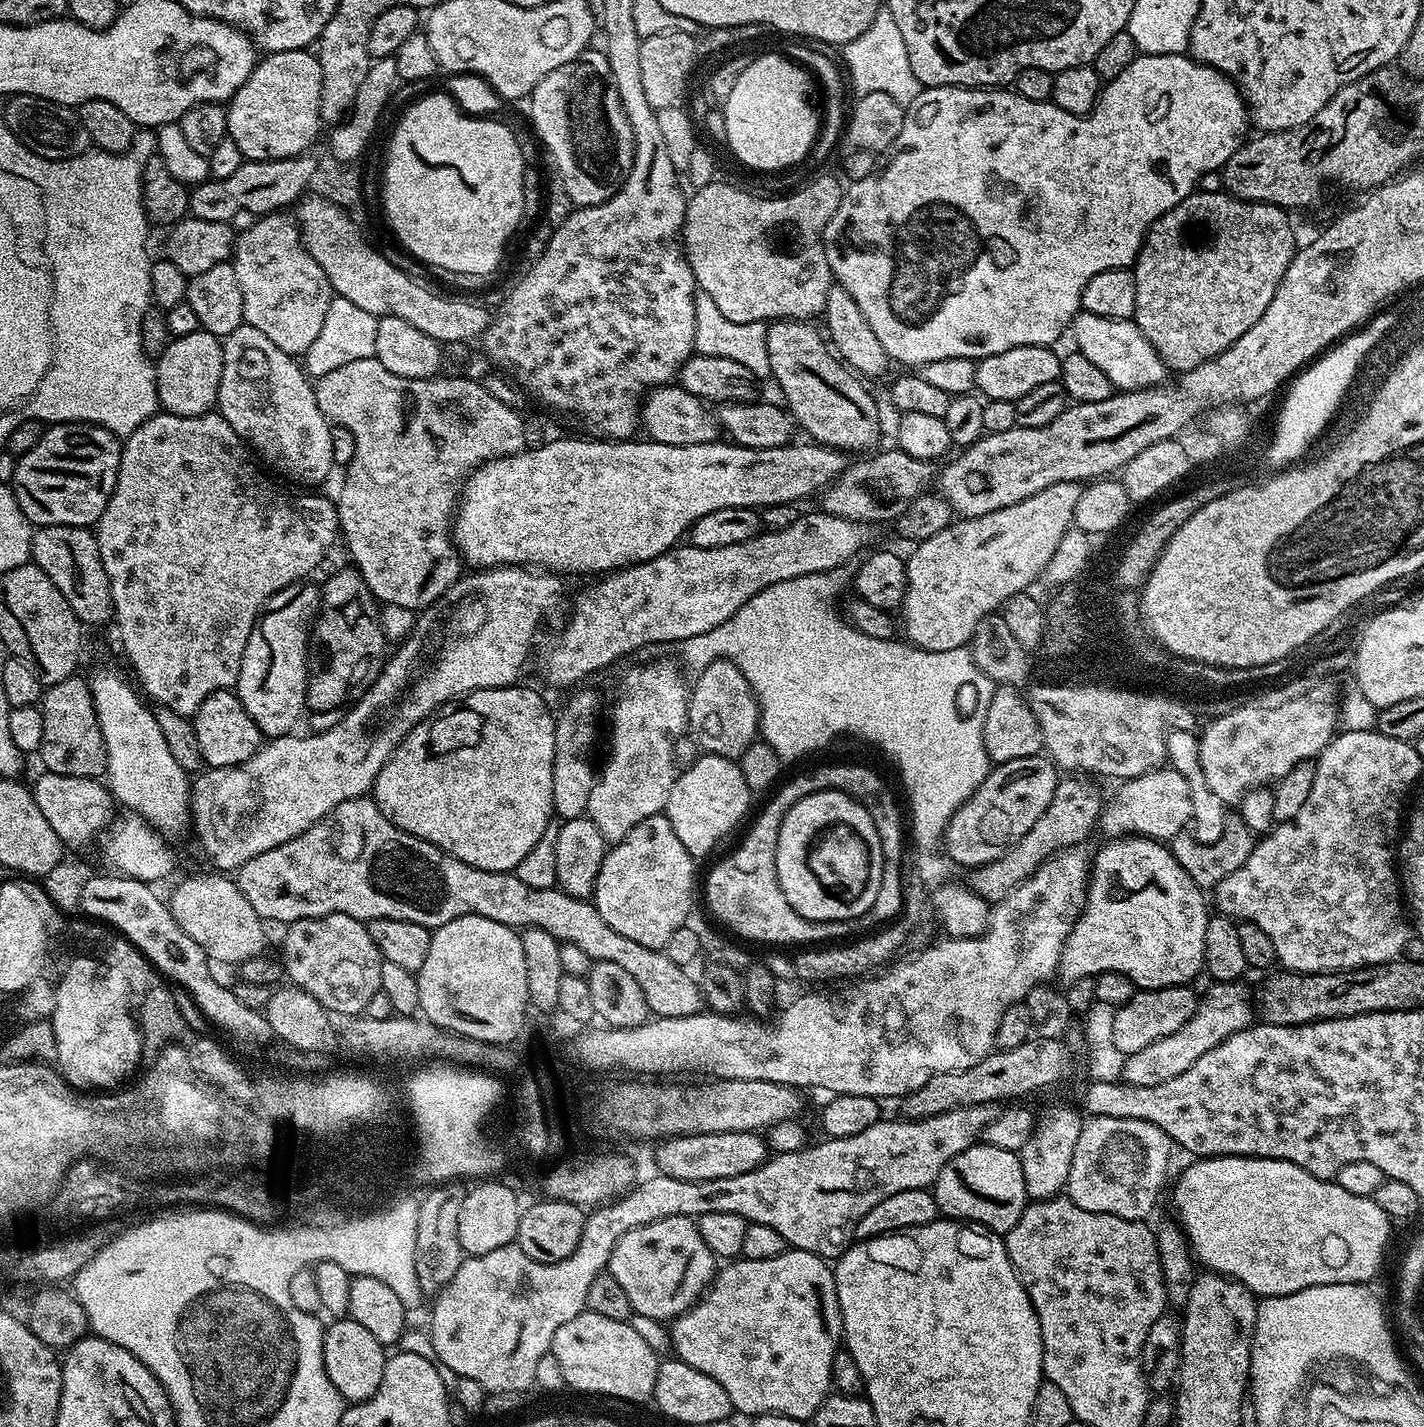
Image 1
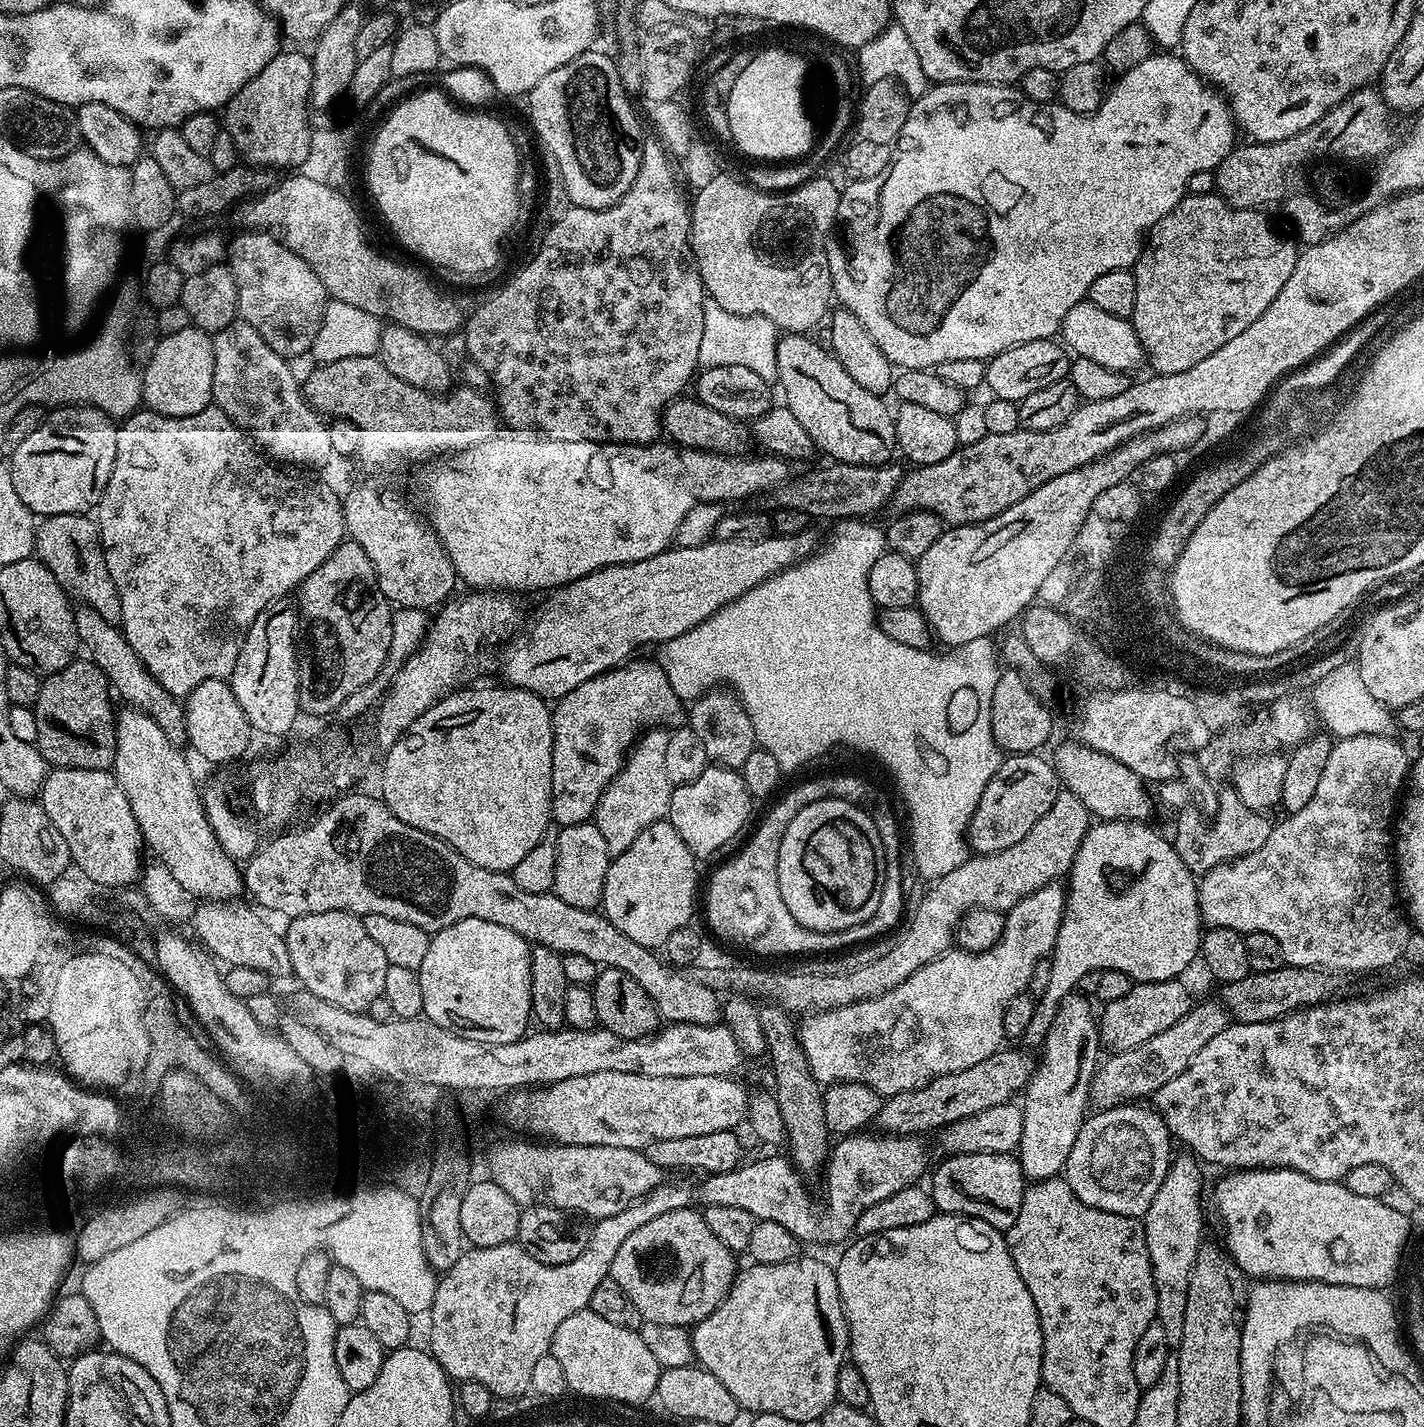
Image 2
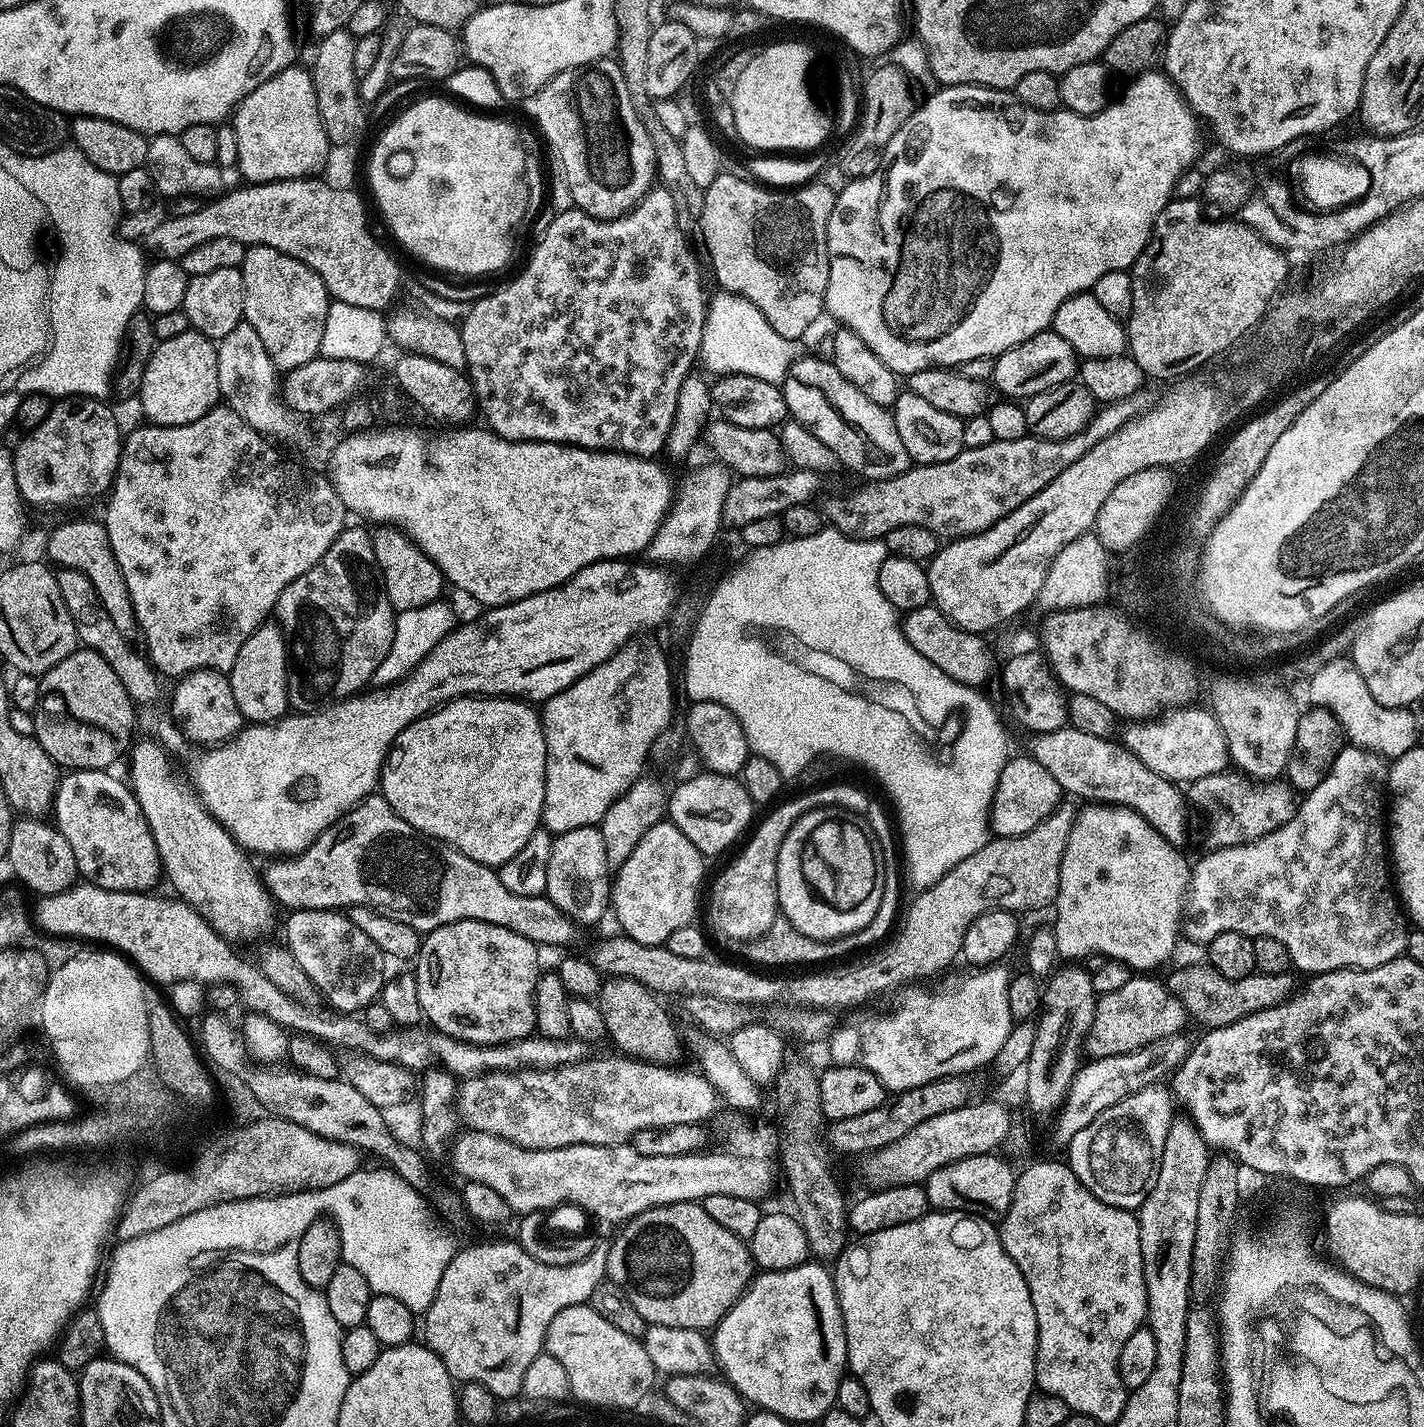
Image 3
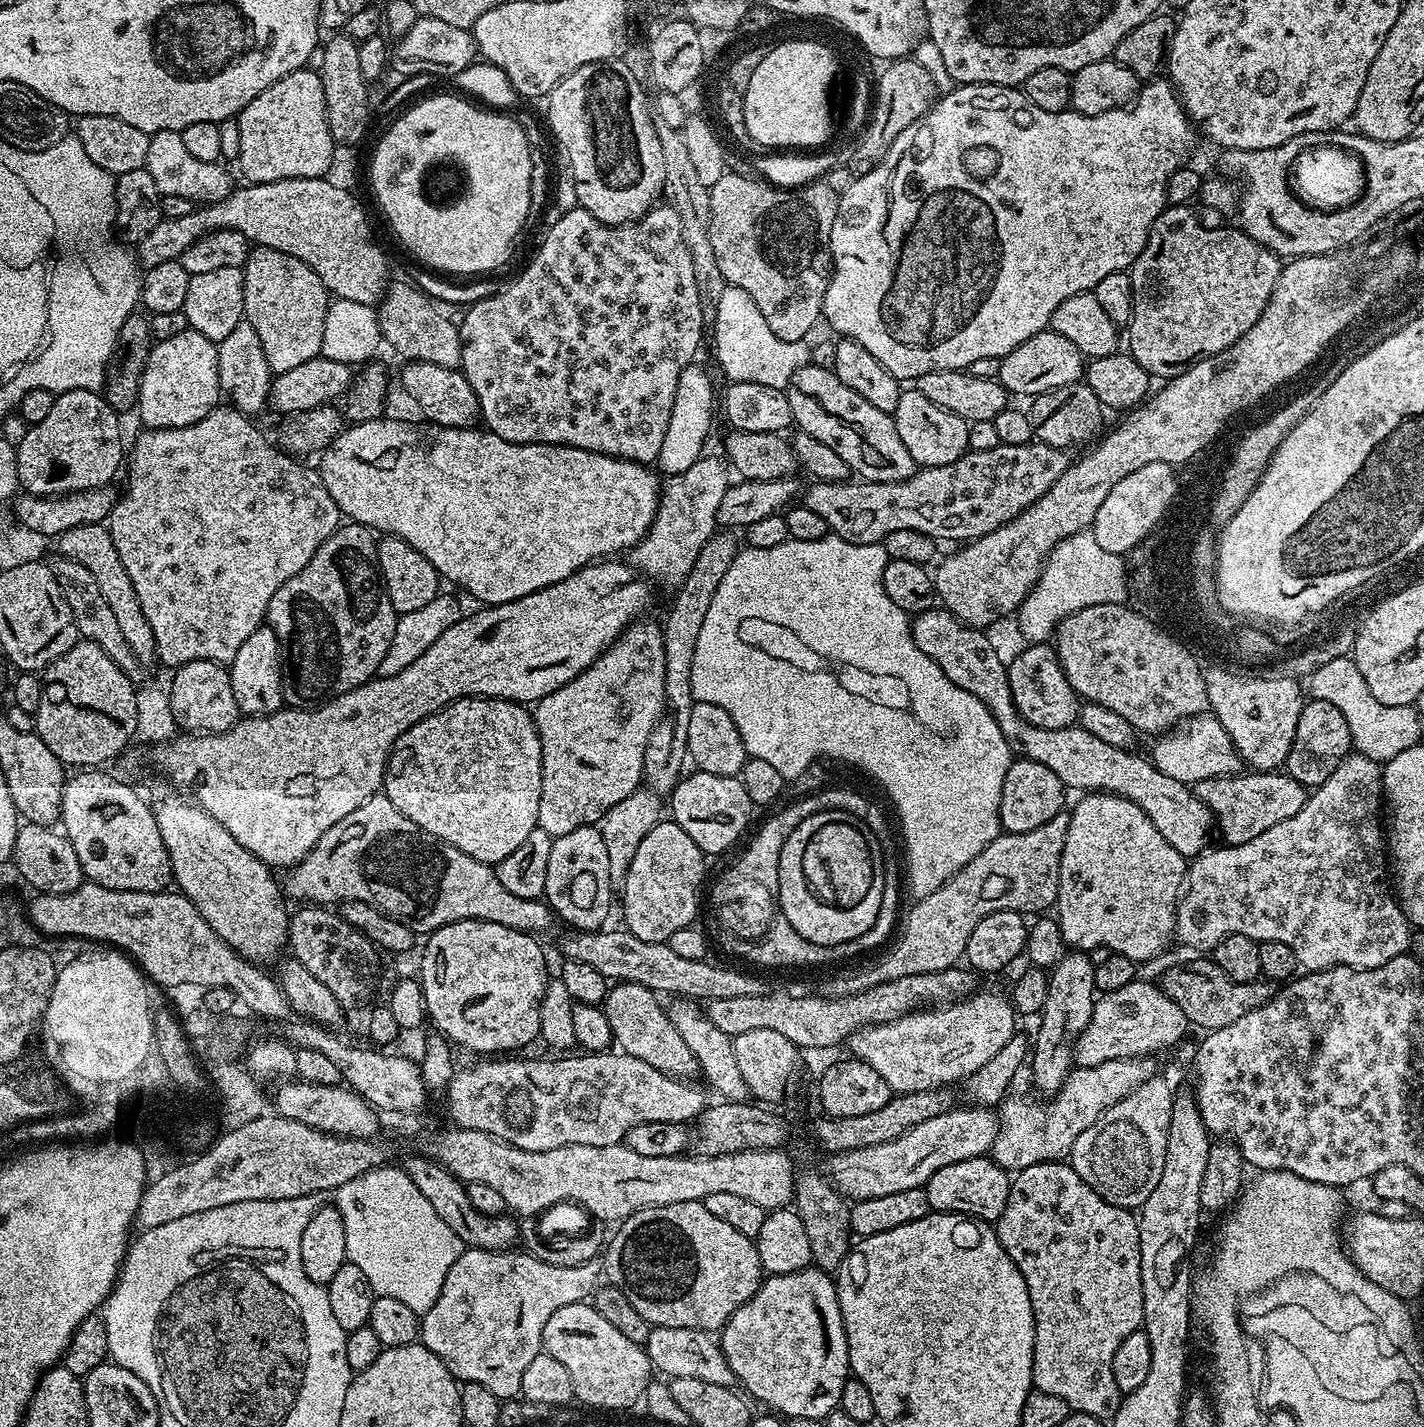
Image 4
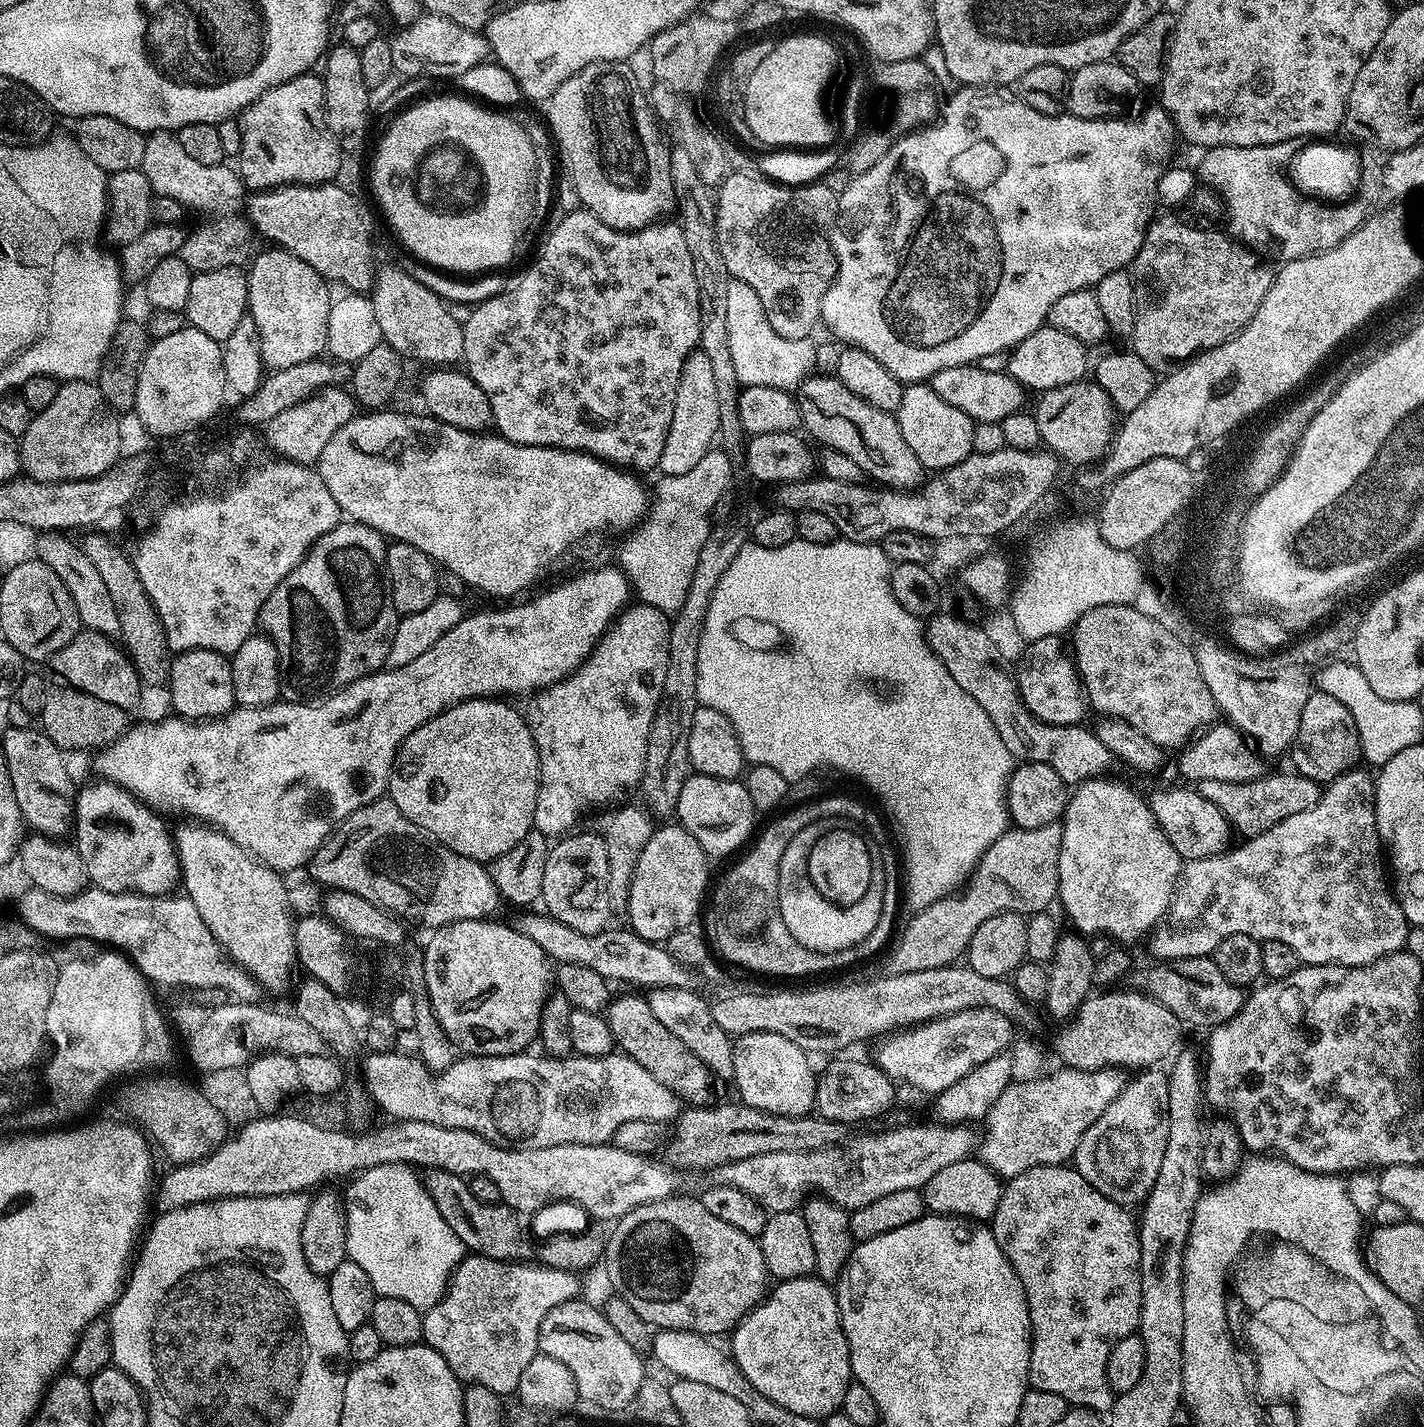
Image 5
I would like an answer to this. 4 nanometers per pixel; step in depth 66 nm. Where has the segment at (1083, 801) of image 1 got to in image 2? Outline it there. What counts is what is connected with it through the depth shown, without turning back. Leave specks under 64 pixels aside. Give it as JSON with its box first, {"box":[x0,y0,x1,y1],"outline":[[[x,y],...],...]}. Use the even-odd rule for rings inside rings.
{"box":[702,790,1090,1014],"outline":[[[1061,790],[1050,810],[1030,827],[1020,842],[996,853],[969,855],[962,866],[954,866],[950,874],[939,877],[933,883],[936,885],[917,902],[912,917],[910,912],[908,925],[906,920],[899,929],[901,932],[896,945],[849,972],[767,972],[764,968],[712,968],[708,973],[703,973],[702,979],[708,987],[717,990],[732,988],[728,990],[747,998],[764,996],[760,998],[767,998],[789,1014],[826,1012],[830,1008],[841,1008],[859,1000],[873,1000],[876,996],[894,990],[894,986],[904,982],[910,974],[914,974],[914,970],[934,962],[934,958],[949,951],[956,938],[956,924],[970,909],[992,908],[995,912],[1007,913],[1022,898],[1034,894],[1034,890],[1067,877],[1078,854],[1078,846],[1082,846],[1082,838],[1088,833],[1089,827],[1090,813],[1082,798],[1073,792]]]}

